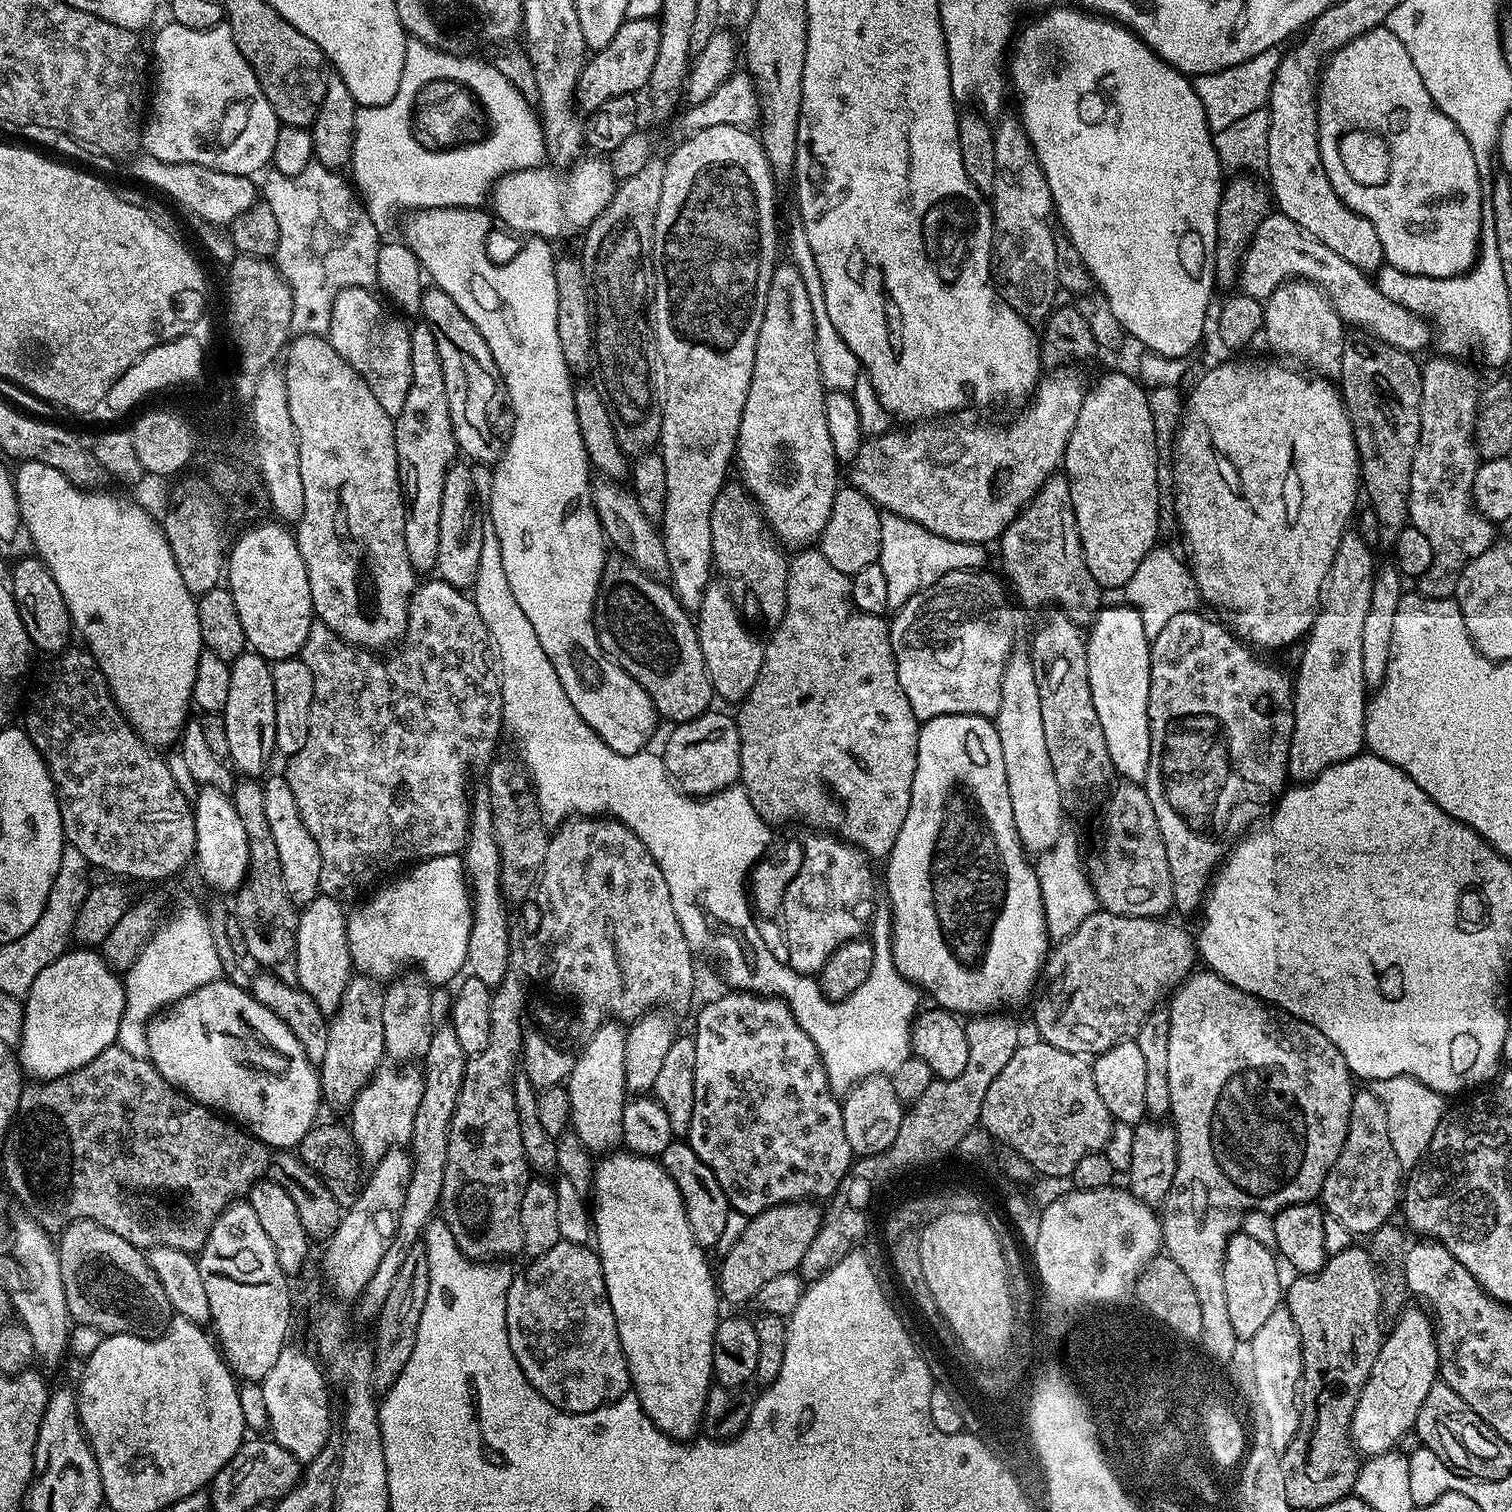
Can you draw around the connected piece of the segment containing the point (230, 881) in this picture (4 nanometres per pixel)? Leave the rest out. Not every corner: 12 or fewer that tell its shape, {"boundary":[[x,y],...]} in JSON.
{"boundary":[[201,787],[190,808],[194,868],[235,893],[248,843],[231,795]]}

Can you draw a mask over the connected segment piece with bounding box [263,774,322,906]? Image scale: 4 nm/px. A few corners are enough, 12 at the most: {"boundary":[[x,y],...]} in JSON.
{"boundary":[[283,775],[263,781],[266,822],[293,904],[321,895],[322,858]]}

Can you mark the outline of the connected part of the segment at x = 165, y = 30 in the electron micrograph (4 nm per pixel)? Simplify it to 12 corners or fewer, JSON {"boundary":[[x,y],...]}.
{"boundary":[[165,22],[145,153],[255,177],[274,117],[227,22]]}

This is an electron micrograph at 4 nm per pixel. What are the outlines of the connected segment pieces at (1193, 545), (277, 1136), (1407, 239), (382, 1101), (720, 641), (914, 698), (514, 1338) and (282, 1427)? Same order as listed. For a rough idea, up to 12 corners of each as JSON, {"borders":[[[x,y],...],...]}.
{"borders":[[[1216,364],[1172,444],[1199,599],[1316,621],[1362,492],[1331,379]],[[223,978],[148,1025],[147,1059],[272,1150],[317,1123],[319,1071]],[[1387,26],[1331,53],[1326,178],[1387,267],[1461,276],[1485,189]],[[381,1067],[354,1098],[365,1165],[412,1139],[424,1073]],[[727,583],[695,609],[713,693],[739,705],[762,670],[764,644]],[[987,571],[946,574],[891,617],[923,722],[994,718],[1012,612]],[[561,1240],[506,1294],[510,1350],[562,1412],[629,1395],[600,1257]],[[286,1346],[259,1381],[271,1439],[301,1462],[334,1420],[315,1359]]]}

